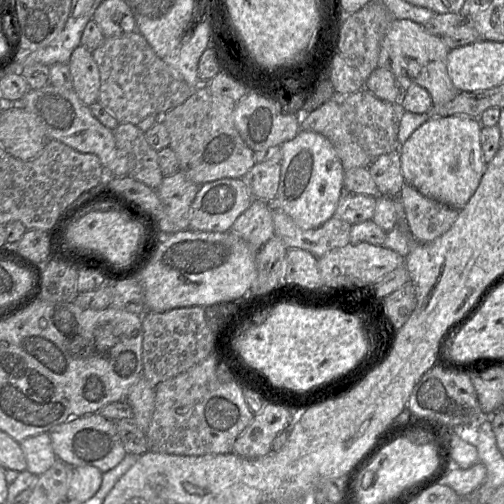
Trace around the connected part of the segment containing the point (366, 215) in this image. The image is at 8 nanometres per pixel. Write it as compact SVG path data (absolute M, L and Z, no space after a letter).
M343 187L343 195L341 196L338 207L335 211L334 216L348 222L349 224L358 224L366 220L372 220L376 207L376 198L365 194L355 194L345 192Z

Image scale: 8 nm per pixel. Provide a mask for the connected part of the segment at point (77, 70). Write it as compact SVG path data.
M80 44L71 54L69 69L73 80L73 89L79 99L87 106L98 100L100 91L100 73L93 51Z

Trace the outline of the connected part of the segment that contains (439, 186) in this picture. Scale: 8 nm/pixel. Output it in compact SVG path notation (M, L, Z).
M471 116L430 117L399 147L405 183L421 194L461 210L475 193L486 165L481 149L483 126Z

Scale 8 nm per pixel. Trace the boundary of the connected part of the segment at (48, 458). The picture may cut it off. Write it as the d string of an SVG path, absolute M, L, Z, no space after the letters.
M48 433L28 437L19 444L26 458L26 470L34 475L40 476L58 460Z

